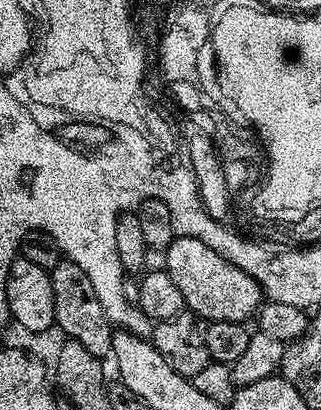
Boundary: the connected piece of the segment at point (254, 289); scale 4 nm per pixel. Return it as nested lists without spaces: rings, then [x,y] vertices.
[[[175,237],[173,244],[166,247],[164,257],[164,268],[184,295],[189,313],[198,315],[207,323],[220,320],[246,322],[257,315],[260,305],[258,282],[252,280],[246,272],[240,272],[236,264],[224,260],[220,252],[212,252],[208,244],[195,238]]]

